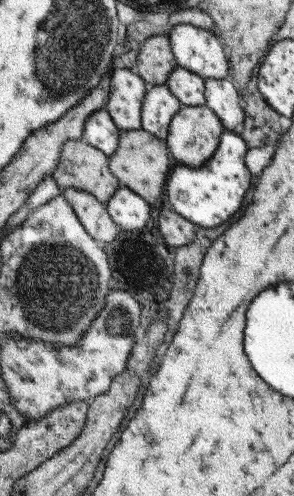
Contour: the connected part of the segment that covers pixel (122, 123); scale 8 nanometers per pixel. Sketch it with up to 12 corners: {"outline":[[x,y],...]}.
{"outline":[[112,69],[105,109],[122,130],[141,129],[145,80]]}

